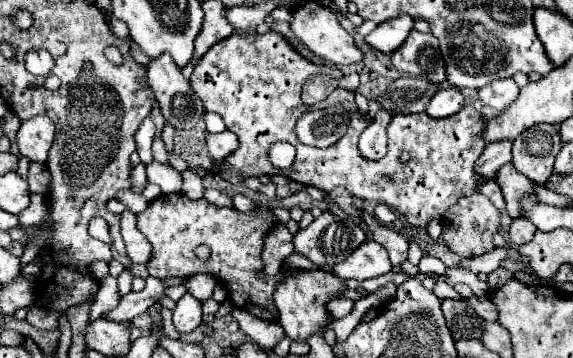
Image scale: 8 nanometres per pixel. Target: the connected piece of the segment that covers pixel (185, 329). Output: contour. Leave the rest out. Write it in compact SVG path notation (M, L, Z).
M183 295L173 309L173 325L179 333L191 333L201 323L201 303L191 295Z

